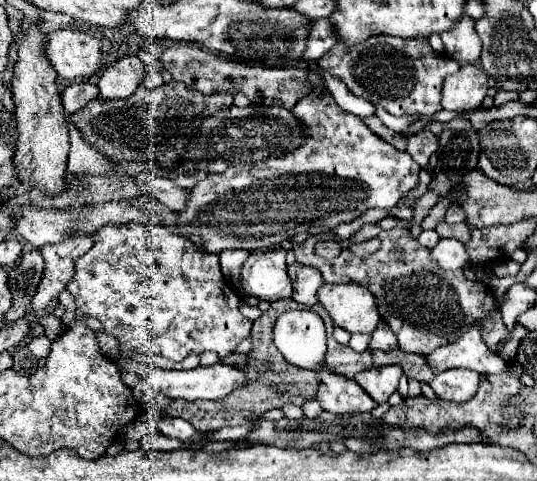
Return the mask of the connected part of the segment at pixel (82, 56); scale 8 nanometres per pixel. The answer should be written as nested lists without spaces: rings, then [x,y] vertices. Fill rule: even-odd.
[[[53,31],[45,35],[45,57],[59,79],[75,81],[101,67],[101,43],[81,31]]]

